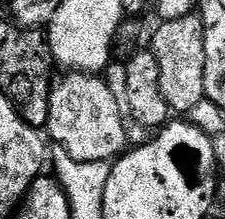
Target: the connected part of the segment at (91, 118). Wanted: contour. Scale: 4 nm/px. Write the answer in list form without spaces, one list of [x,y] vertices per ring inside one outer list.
[[[68,72],[63,75],[65,78],[55,83],[52,88],[52,95],[50,96],[50,116],[48,117],[48,125],[46,127],[47,133],[50,135],[52,133],[52,138],[56,141],[55,145],[62,149],[71,156],[74,160],[82,160],[83,162],[106,162],[111,163],[113,159],[117,156],[125,153],[129,149],[130,143],[128,143],[128,130],[124,127],[124,118],[126,122],[126,114],[122,109],[121,99],[118,97],[117,91],[116,94],[107,86],[106,83],[100,79],[100,76],[97,76],[92,72]]]

